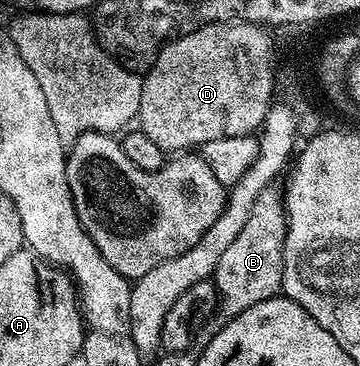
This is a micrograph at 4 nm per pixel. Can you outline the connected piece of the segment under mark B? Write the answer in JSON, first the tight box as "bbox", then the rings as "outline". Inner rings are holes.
{"bbox":[212,184,288,330],"outline":[[[275,184],[264,188],[250,207],[250,219],[230,247],[226,247],[214,274],[219,315],[212,318],[213,330],[221,329],[225,319],[237,317],[242,311],[277,296],[284,284],[284,240],[288,230],[288,215],[284,211],[284,194]]]}

